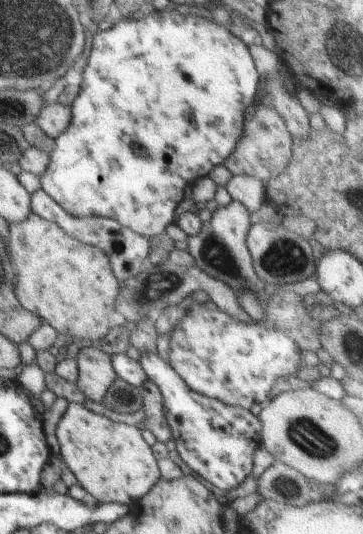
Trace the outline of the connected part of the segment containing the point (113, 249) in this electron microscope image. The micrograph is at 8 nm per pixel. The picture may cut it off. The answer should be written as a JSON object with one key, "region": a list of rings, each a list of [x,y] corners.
{"region":[[[41,188],[32,194],[30,209],[32,213],[38,214],[41,218],[54,222],[70,237],[101,249],[109,259],[113,275],[121,284],[135,278],[142,271],[144,262],[150,253],[148,239],[121,226],[116,220],[100,216],[73,216]]]}

